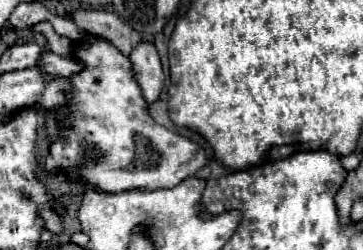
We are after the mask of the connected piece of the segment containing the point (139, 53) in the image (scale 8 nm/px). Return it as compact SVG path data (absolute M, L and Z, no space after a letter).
M141 39L139 45L131 51L129 59L133 63L137 83L143 89L143 97L149 103L155 103L163 89L163 69L161 69L161 59L155 45Z

